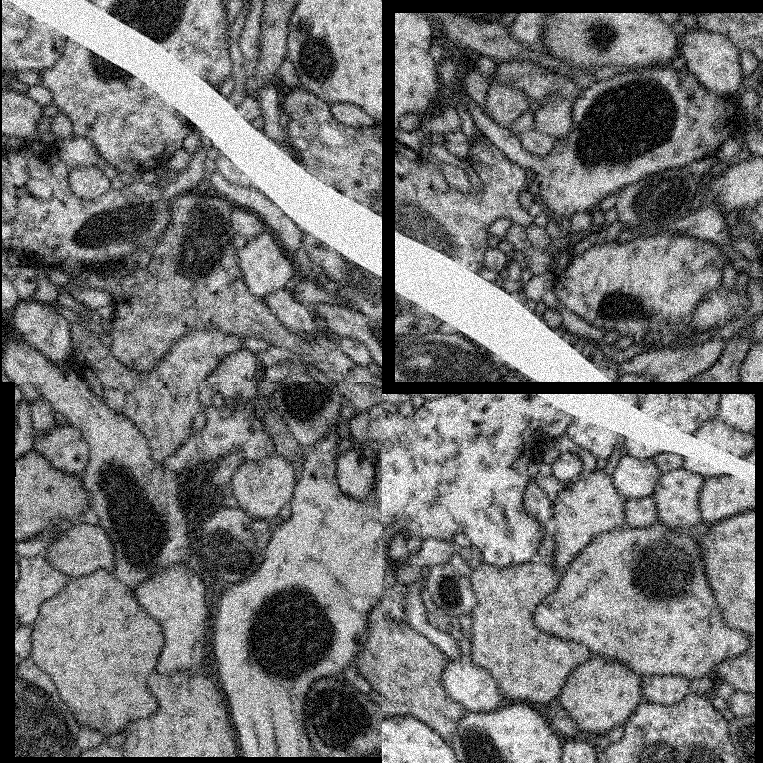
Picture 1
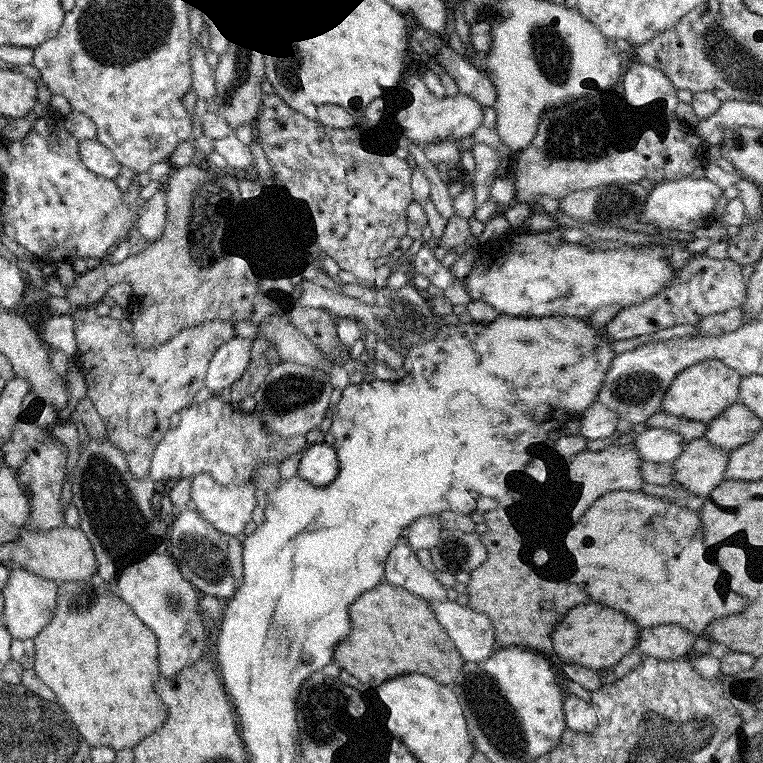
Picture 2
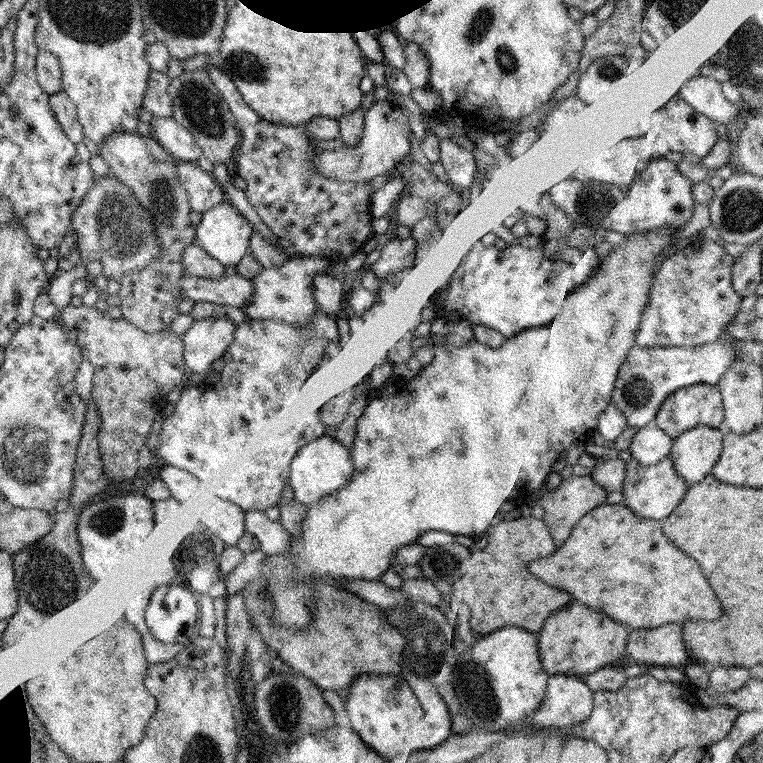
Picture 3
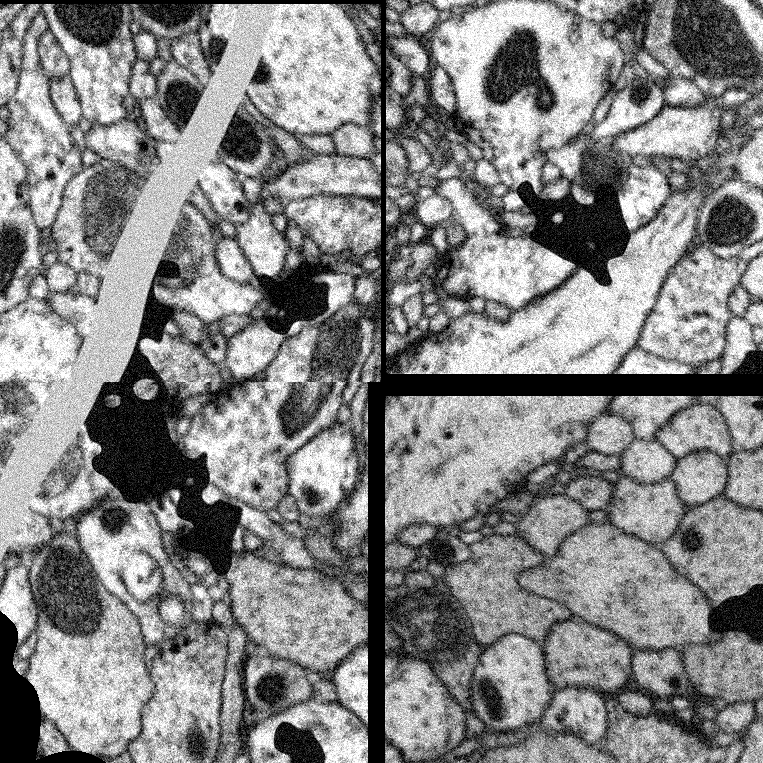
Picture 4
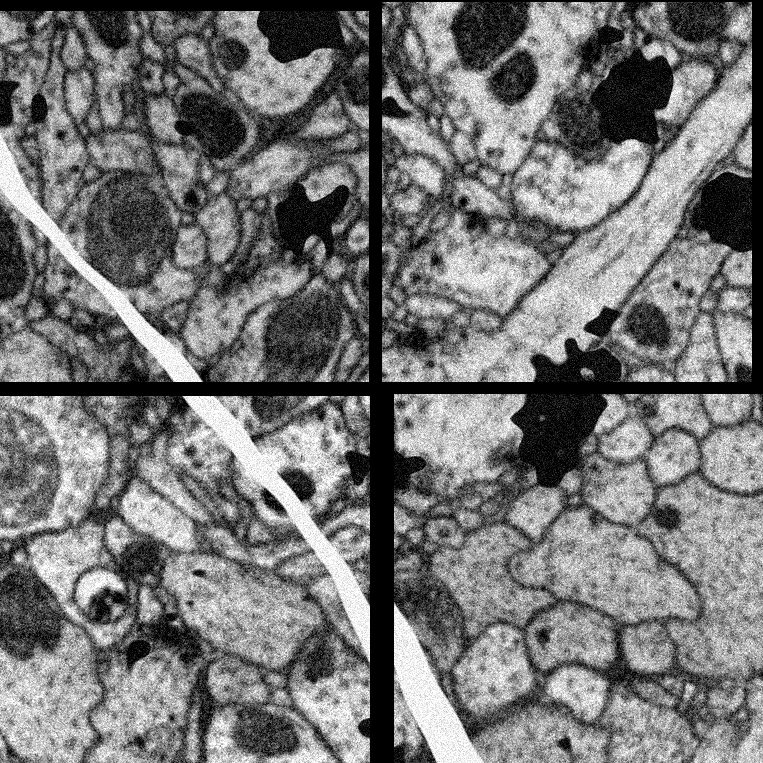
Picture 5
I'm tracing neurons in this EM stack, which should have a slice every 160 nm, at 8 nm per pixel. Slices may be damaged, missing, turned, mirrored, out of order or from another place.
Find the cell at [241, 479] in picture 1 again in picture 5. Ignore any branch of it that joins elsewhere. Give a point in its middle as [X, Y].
[148, 513]

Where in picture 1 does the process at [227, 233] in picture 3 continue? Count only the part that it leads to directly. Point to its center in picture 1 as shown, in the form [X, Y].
[267, 266]

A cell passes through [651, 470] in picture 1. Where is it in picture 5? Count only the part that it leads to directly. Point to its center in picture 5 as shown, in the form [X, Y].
[627, 443]

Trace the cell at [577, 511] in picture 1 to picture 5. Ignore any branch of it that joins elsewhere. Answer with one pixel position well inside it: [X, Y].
[532, 512]

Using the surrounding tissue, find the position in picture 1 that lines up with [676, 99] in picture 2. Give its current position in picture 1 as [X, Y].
[725, 68]

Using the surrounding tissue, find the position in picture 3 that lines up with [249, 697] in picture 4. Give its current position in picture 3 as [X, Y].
[252, 705]

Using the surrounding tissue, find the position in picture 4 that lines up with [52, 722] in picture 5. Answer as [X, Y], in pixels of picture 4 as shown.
[102, 707]

